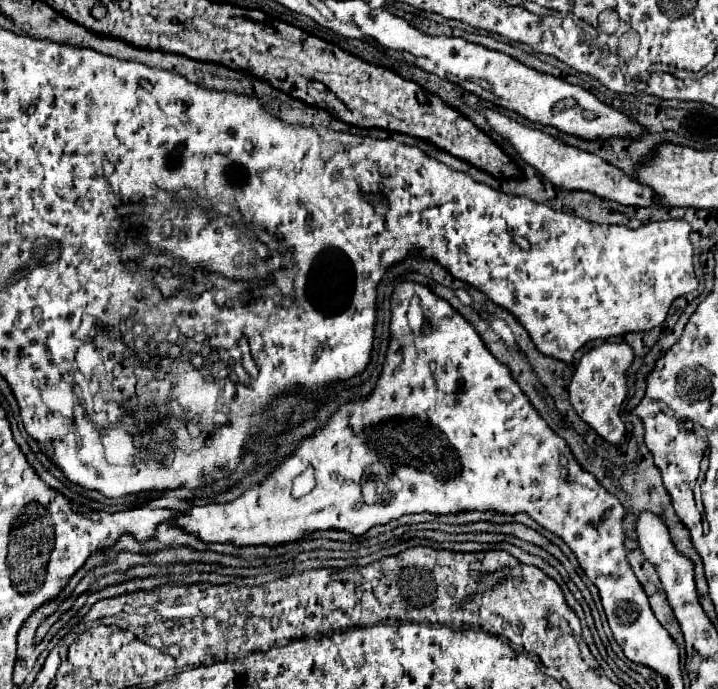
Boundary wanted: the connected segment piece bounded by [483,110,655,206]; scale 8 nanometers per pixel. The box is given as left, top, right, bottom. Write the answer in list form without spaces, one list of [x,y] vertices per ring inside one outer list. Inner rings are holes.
[[[483,110],[483,114],[487,116],[493,130],[499,132],[503,138],[507,138],[511,142],[511,146],[521,154],[521,158],[527,164],[531,164],[533,168],[537,168],[541,172],[541,176],[549,178],[557,188],[585,190],[585,192],[597,194],[597,196],[601,196],[605,200],[617,200],[619,204],[625,204],[625,206],[655,206],[653,188],[633,180],[631,176],[627,176],[619,168],[615,168],[607,160],[603,160],[603,158],[599,158],[595,154],[583,152],[583,150],[579,150],[575,146],[567,146],[561,140],[557,140],[557,138],[553,138],[553,136],[541,132],[541,130],[527,128],[527,126],[499,114],[497,110]]]

